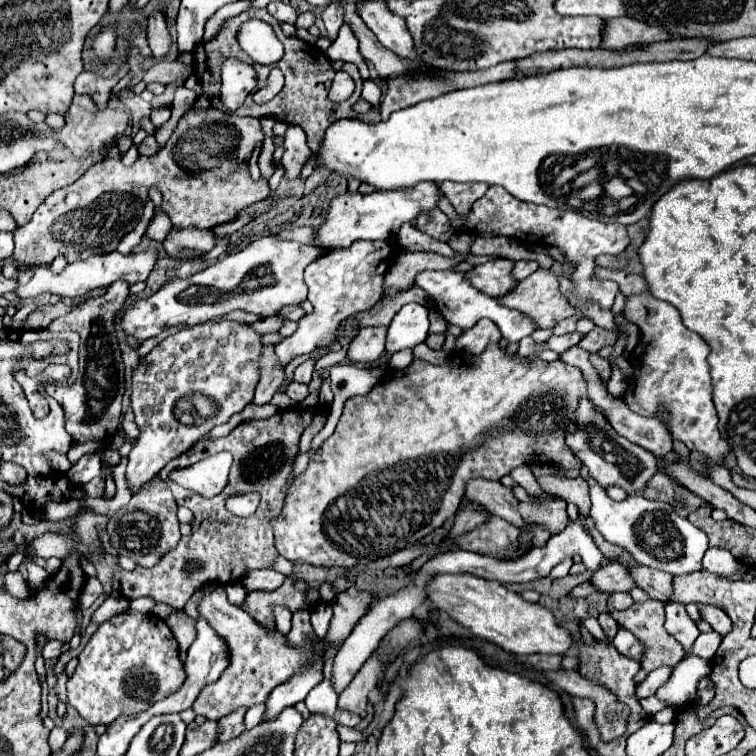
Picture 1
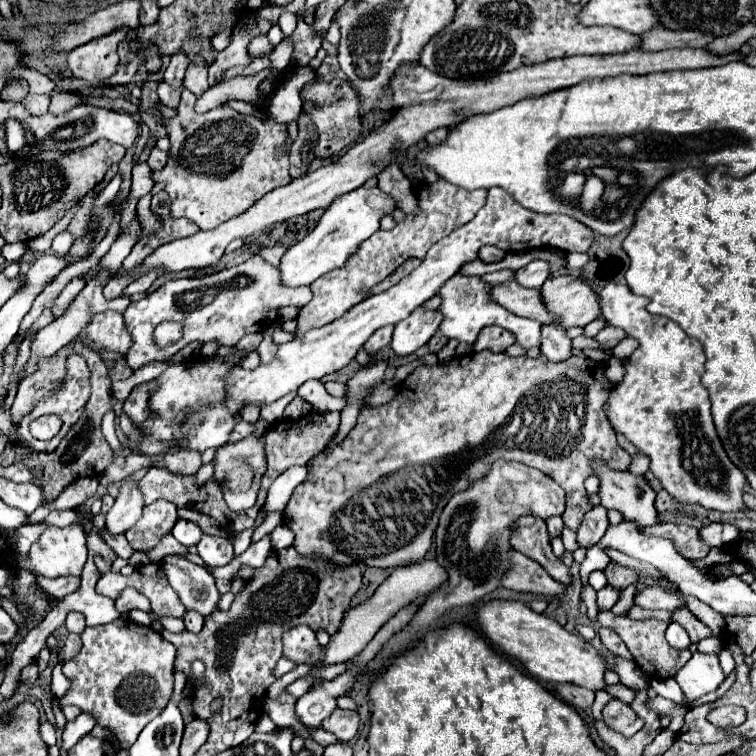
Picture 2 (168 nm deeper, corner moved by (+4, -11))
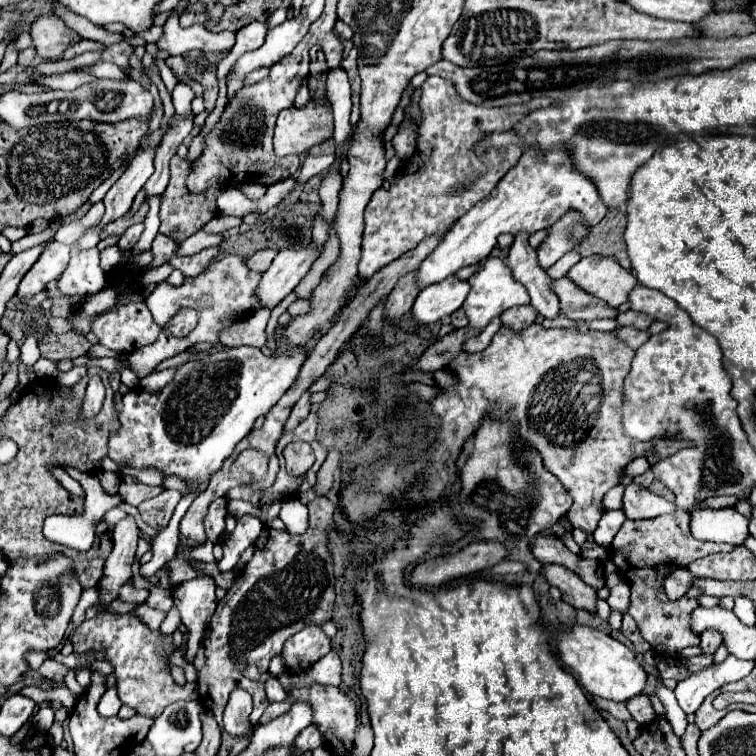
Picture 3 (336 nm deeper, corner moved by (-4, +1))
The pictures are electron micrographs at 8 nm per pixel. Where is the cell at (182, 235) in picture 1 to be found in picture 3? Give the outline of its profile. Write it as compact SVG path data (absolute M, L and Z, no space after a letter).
M174 156L170 160L170 182L168 182L168 188L160 196L160 234L166 234L166 236L170 236L176 242L186 240L188 236L198 232L206 222L210 222L214 216L218 216L218 210L216 210L216 196L220 194L218 182L212 180L212 186L206 192L206 196L192 196L186 190L186 186L184 186L184 180L186 180L188 174L190 174L190 164L180 160L180 156Z

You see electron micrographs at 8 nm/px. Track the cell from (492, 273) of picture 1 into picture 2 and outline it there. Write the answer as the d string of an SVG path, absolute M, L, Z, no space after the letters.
M508 282L508 284L500 284L500 286L492 286L492 298L498 304L502 304L504 308L508 308L510 312L514 312L518 316L534 318L540 324L556 322L558 318L552 316L552 312L548 312L548 308L544 306L544 300L540 296L542 296L540 290L524 288L518 282Z

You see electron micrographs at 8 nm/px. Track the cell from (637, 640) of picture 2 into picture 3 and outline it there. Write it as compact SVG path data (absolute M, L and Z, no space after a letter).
M672 512L648 520L626 520L618 534L612 540L612 562L618 570L626 570L624 578L632 588L632 602L628 606L628 614L634 616L642 638L652 648L666 648L670 654L676 654L688 646L698 646L700 638L690 632L688 620L690 612L698 606L694 598L680 598L676 602L662 604L656 600L656 586L662 586L662 580L674 572L690 564L696 558L714 554L714 552L730 552L732 544L704 544L690 534L690 514L688 512Z

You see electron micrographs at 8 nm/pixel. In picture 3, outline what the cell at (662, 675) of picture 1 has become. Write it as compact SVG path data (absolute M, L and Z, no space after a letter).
M730 654L724 662L720 664L714 662L702 668L700 672L692 672L686 680L678 682L678 686L674 688L676 700L686 714L694 714L710 692L728 682L736 682L748 676L752 668L754 668L752 660L740 660Z

